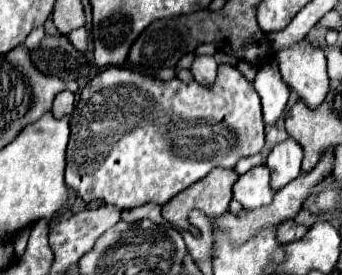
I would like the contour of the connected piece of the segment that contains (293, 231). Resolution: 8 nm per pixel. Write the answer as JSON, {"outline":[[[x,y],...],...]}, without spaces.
{"outline":[[[284,221],[278,225],[278,239],[282,243],[292,243],[292,241],[298,241],[306,235],[308,227],[306,225],[298,225],[294,221]]]}

